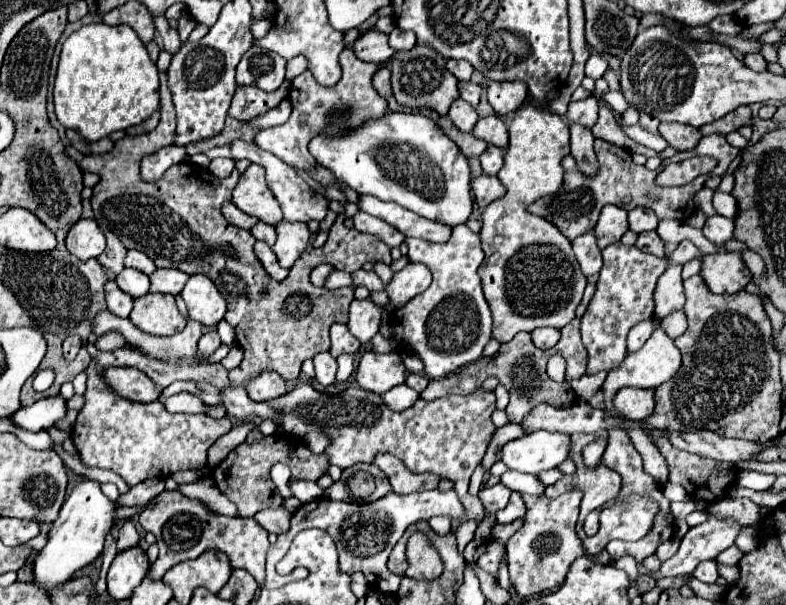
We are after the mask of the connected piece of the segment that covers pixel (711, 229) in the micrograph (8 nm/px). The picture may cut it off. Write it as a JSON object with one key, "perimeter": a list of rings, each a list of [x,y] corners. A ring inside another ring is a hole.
{"perimeter":[[[713,215],[707,219],[705,227],[703,227],[703,235],[715,243],[717,251],[723,251],[725,249],[725,243],[733,239],[733,229],[735,229],[735,223],[733,221],[727,221],[727,217],[719,217],[719,215]]]}

